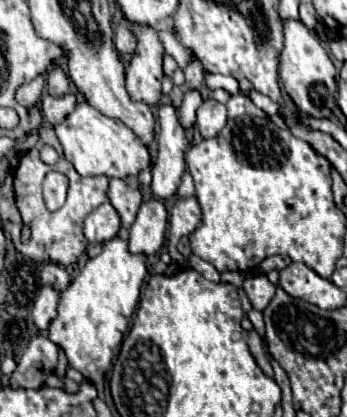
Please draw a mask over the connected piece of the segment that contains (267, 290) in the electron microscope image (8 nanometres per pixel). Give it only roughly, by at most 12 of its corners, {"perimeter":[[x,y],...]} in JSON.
{"perimeter":[[265,275],[245,279],[253,309],[263,311],[277,291]]}

